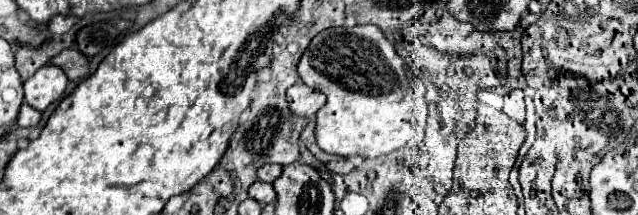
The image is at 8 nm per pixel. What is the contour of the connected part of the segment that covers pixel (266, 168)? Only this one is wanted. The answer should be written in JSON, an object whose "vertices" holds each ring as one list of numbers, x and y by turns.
{"vertices":[[268,163,268,165,262,165,258,169,258,179,264,181,264,183,272,183,276,177,280,177,282,173,282,167,276,165,276,163]]}

